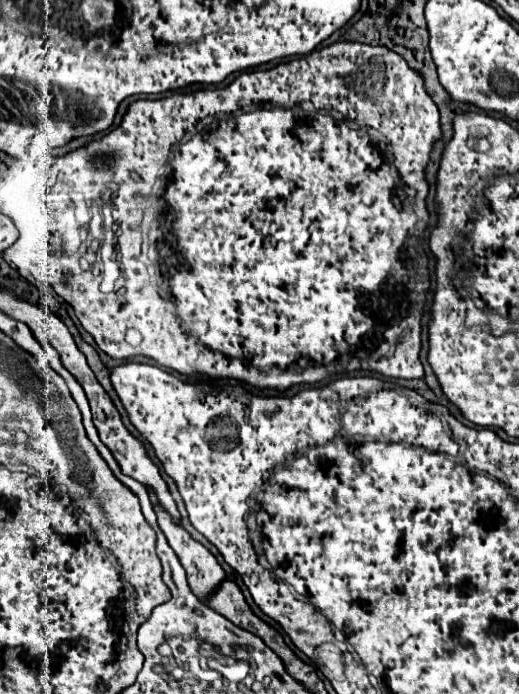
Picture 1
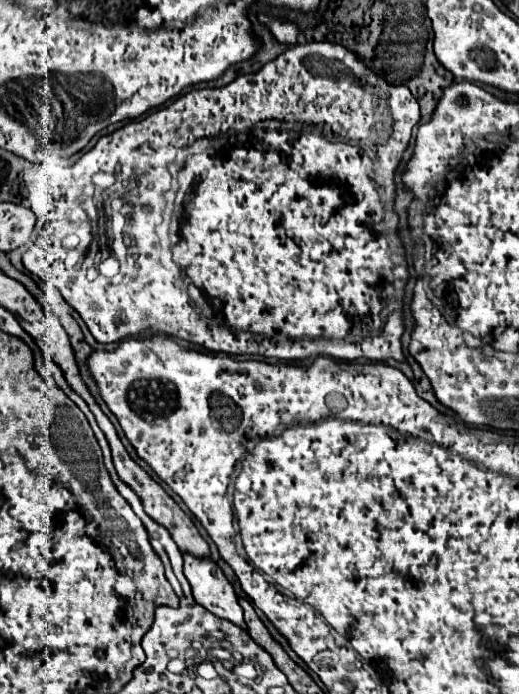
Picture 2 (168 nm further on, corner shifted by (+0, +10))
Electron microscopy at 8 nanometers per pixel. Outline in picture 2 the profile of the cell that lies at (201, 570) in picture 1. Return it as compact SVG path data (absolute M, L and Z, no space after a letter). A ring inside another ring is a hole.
M183 554L183 560L183 572L191 584L193 598L215 616L247 628L233 586L229 584L219 564L213 558L195 558L193 554Z

